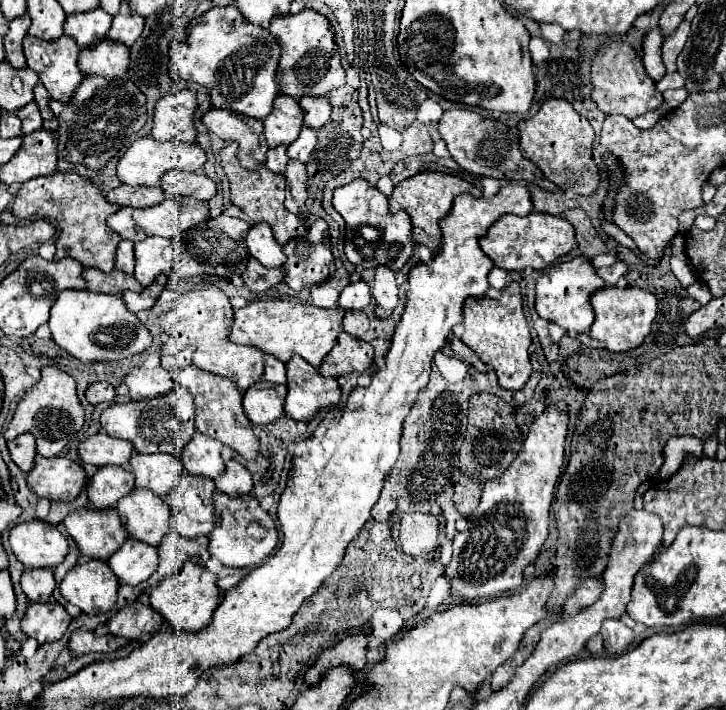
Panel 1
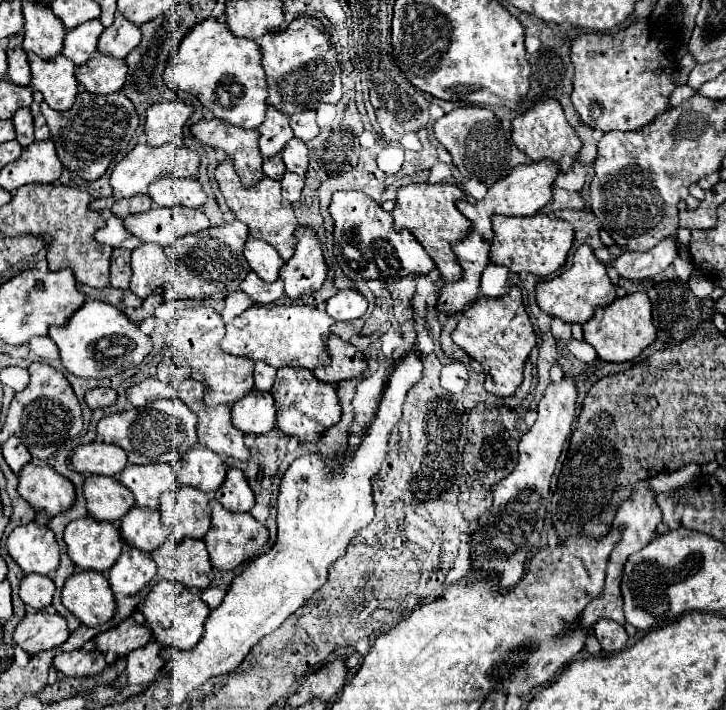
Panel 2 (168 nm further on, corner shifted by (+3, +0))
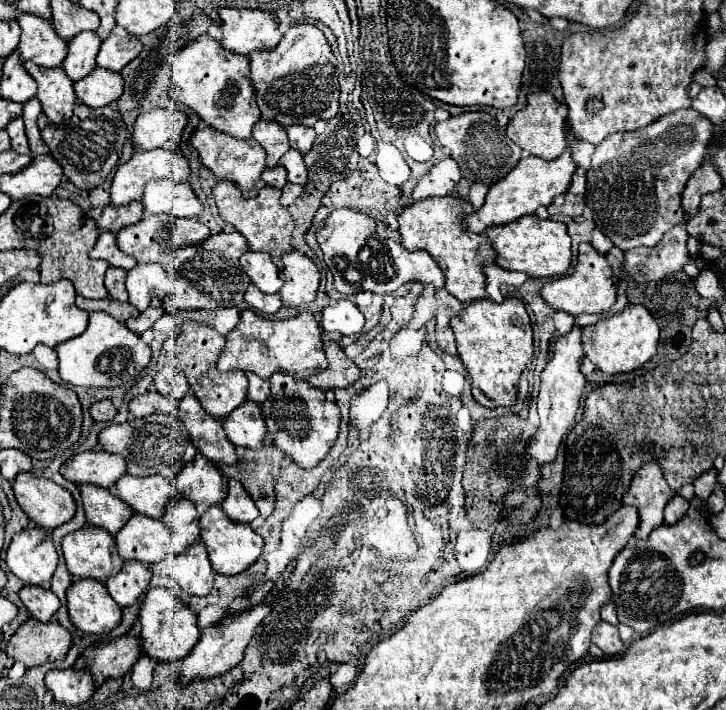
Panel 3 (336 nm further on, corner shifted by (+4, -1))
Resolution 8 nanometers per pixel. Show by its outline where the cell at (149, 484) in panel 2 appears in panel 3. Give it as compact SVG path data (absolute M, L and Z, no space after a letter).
M124 474L116 482L114 492L118 498L130 504L134 512L158 520L164 516L164 510L168 510L170 502L176 496L174 484L162 474L154 474L148 478L136 478L132 474Z

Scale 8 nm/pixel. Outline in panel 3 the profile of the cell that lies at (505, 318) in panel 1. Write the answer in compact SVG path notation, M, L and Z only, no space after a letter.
M508 296L502 304L474 300L450 320L458 354L472 376L472 396L486 408L512 406L518 394L518 380L532 358L532 326L520 298Z

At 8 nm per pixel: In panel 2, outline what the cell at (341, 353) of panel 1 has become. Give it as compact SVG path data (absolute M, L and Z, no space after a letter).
M337 335L329 337L327 351L331 357L329 367L313 369L313 375L319 381L339 383L343 379L355 379L355 377L363 375L363 371L367 369L367 361L365 361L363 353Z

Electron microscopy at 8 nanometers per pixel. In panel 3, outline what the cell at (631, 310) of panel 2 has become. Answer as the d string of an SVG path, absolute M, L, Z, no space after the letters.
M626 304L622 312L602 318L592 326L582 328L582 346L586 356L596 368L606 374L630 372L640 368L656 354L658 348L658 324L642 304Z

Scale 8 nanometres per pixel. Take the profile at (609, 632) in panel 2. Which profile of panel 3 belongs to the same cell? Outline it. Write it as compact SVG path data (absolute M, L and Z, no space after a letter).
M600 622L594 630L592 630L592 642L606 654L606 656L614 656L620 654L624 650L624 644L620 640L618 628L608 624L608 622Z

